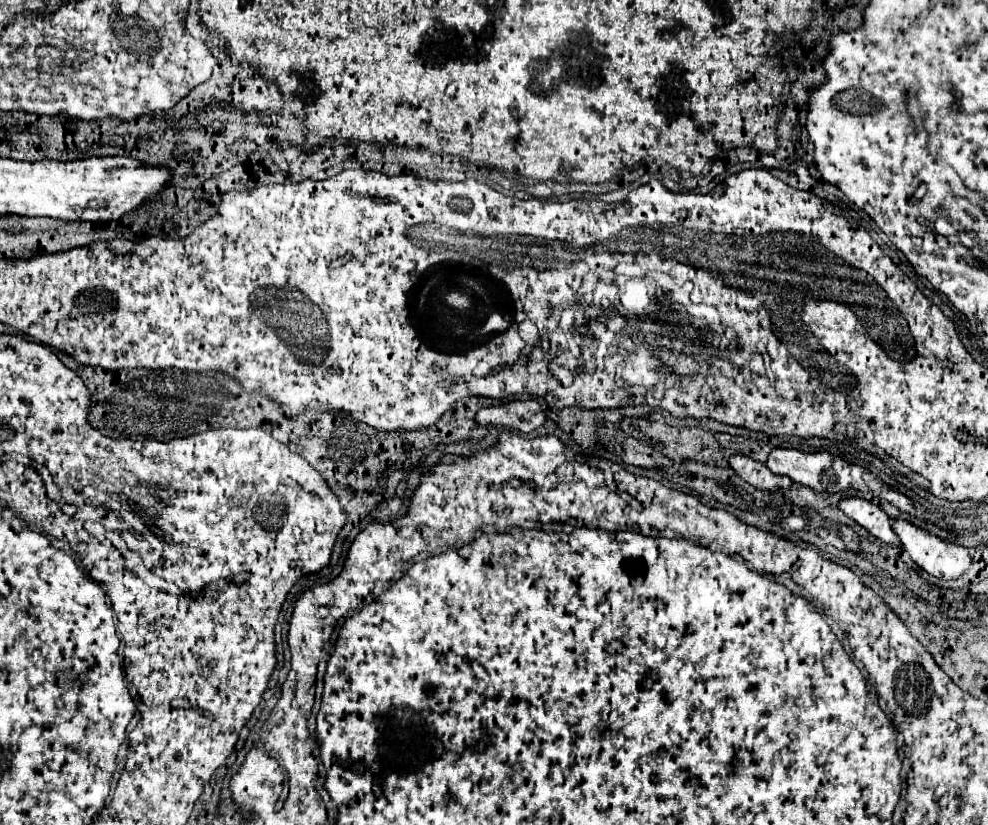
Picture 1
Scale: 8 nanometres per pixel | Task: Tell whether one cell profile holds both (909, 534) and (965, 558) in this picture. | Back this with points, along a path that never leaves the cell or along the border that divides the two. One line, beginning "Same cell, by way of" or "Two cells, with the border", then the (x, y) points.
Same cell, by way of (946, 555), (959, 564)

